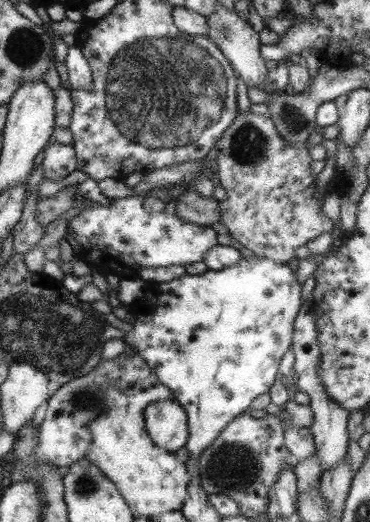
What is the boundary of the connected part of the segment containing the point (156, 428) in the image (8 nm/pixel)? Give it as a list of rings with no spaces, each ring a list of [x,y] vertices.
[[[162,399],[146,405],[143,417],[148,438],[159,449],[174,454],[186,444],[186,413],[174,399]]]

